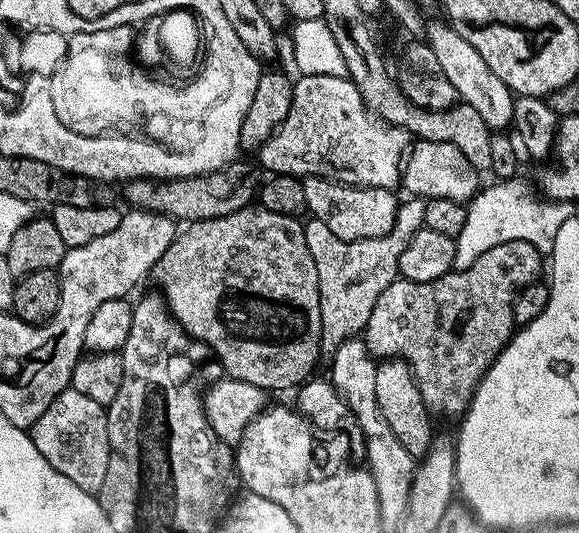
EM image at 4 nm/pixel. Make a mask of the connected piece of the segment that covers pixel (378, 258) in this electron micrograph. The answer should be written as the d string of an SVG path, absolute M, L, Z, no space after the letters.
M406 199L406 203L404 200L398 206L395 225L383 237L343 241L335 237L335 233L331 233L331 229L327 229L323 221L312 217L304 220L307 249L311 249L311 257L315 257L315 269L319 273L322 352L331 353L342 340L364 332L379 293L383 293L383 289L387 289L387 285L391 285L398 278L399 253L407 249L407 241L411 241L416 231L425 226L425 199Z

